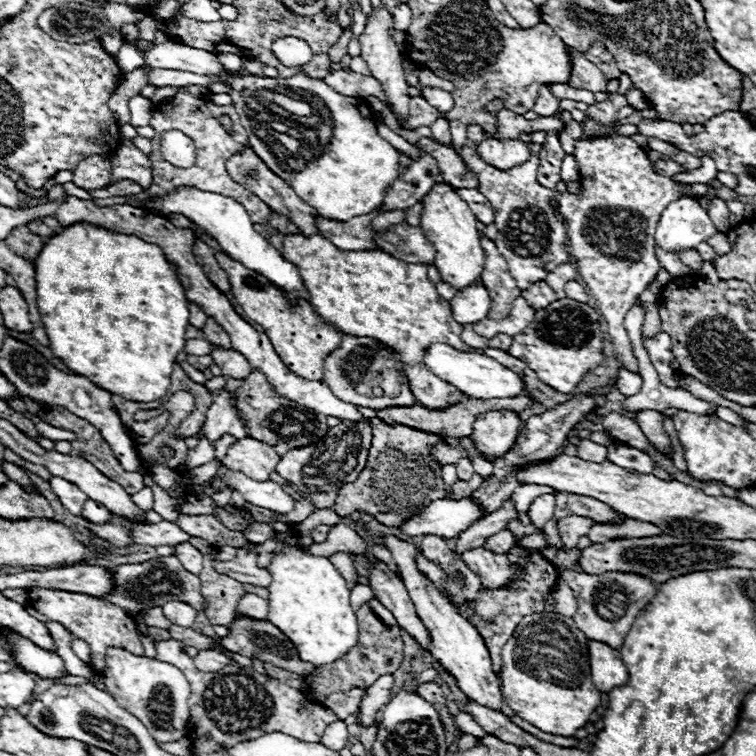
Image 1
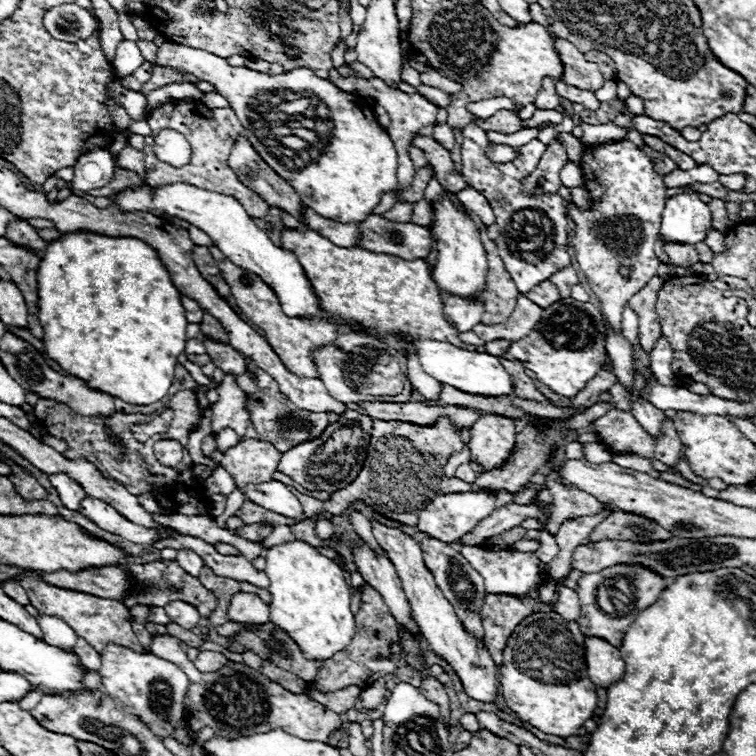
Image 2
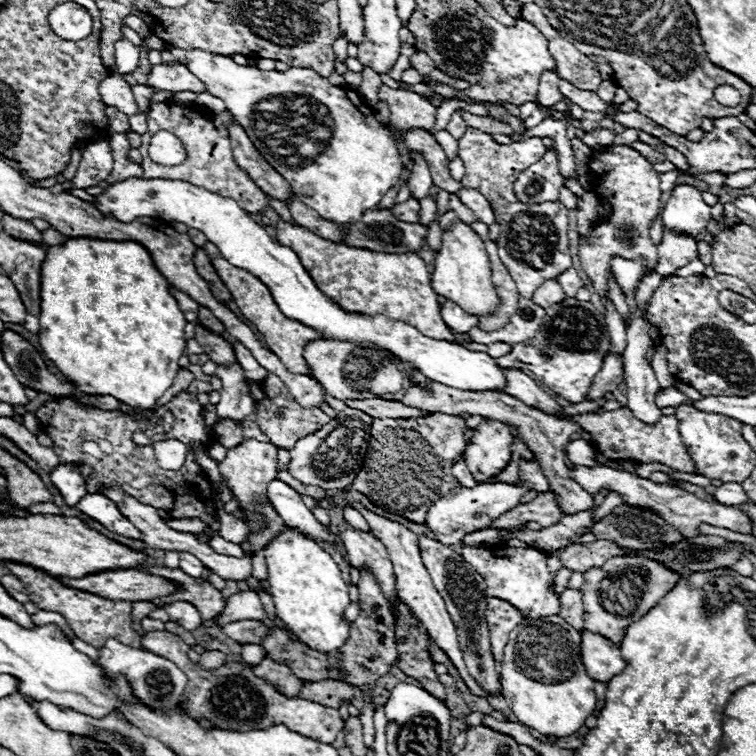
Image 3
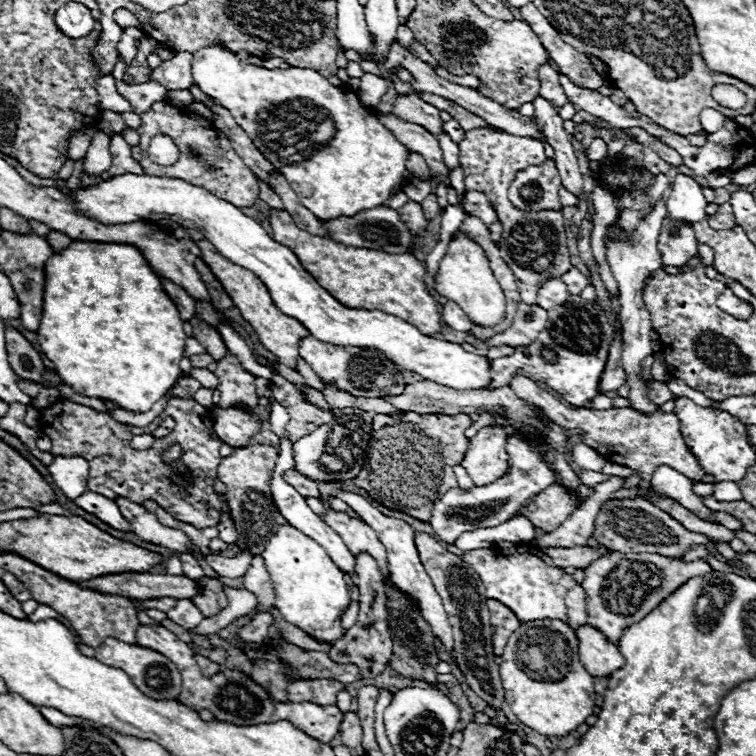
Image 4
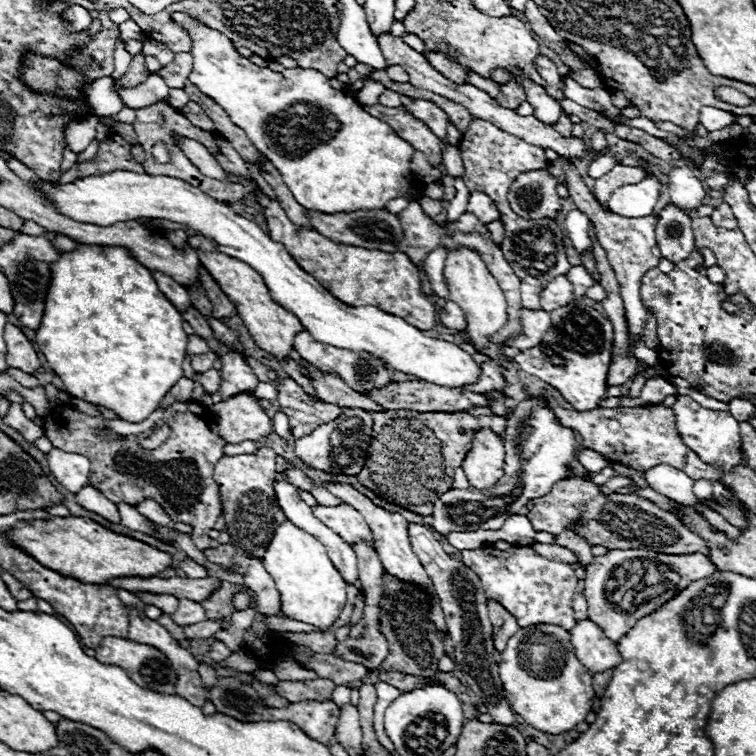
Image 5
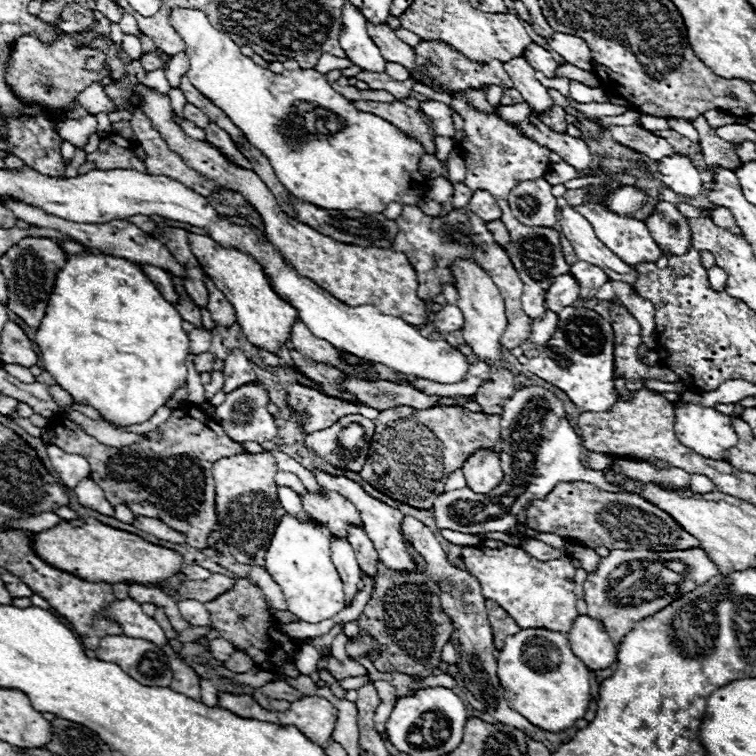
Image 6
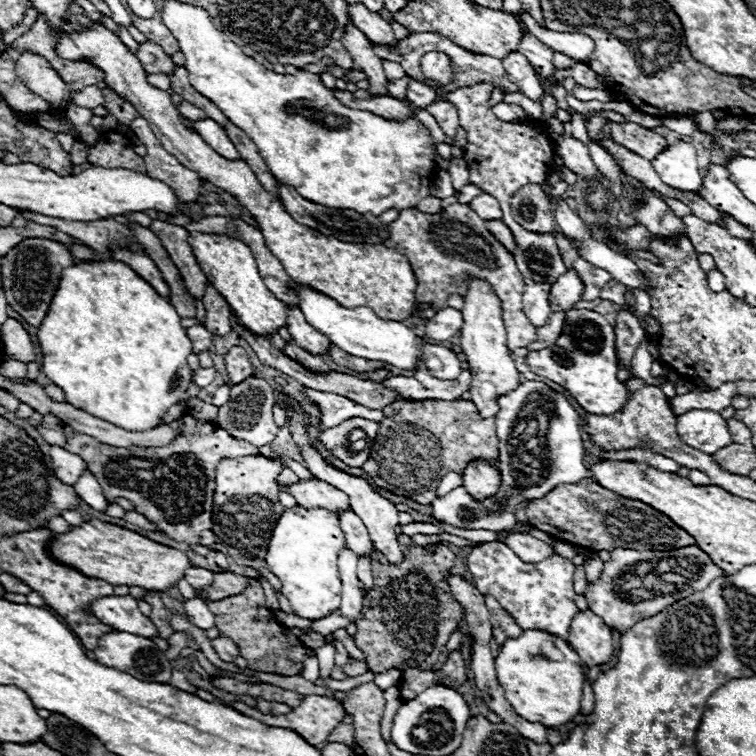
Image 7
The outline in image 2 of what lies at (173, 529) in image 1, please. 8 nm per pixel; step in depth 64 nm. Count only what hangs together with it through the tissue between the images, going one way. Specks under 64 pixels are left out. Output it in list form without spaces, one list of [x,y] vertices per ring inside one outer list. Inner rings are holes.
[[[86,496],[82,500],[78,512],[82,516],[86,516],[88,520],[92,520],[102,530],[114,532],[114,534],[118,534],[118,536],[122,536],[130,542],[136,542],[136,544],[152,546],[160,538],[158,528],[144,528],[144,526],[138,526],[138,524],[132,524],[130,520],[122,518],[112,506],[106,506],[106,502],[102,502],[98,498]]]

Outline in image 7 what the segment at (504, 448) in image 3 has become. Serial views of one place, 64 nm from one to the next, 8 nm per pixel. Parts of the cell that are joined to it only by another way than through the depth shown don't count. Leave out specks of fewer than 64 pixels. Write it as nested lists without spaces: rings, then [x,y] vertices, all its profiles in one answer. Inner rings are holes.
[[[482,458],[472,460],[466,468],[464,468],[464,488],[470,490],[470,494],[474,494],[474,498],[486,498],[494,492],[498,492],[500,486],[500,470],[496,468],[496,464],[490,464]]]

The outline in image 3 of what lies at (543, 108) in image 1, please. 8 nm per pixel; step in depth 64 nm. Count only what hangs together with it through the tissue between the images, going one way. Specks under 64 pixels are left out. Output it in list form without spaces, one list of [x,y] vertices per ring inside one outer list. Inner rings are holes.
[[[544,72],[540,76],[540,90],[538,90],[538,96],[536,96],[536,102],[540,106],[546,106],[546,108],[552,108],[556,102],[562,102],[562,94],[558,90],[558,74],[554,72]]]

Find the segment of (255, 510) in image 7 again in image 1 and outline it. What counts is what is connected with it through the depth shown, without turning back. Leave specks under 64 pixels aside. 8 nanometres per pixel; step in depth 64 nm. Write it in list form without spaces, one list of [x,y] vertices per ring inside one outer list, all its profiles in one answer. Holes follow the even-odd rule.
[[[254,438],[234,442],[228,448],[226,458],[222,460],[224,466],[230,466],[232,470],[242,470],[246,476],[254,480],[268,480],[270,472],[274,472],[278,462],[280,456],[274,452],[274,448]]]

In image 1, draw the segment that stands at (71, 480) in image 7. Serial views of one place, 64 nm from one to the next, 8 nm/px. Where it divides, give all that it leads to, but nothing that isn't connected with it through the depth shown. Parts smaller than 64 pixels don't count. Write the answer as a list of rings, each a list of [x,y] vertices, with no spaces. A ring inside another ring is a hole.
[[[54,476],[50,480],[50,486],[52,486],[52,492],[58,496],[58,500],[62,502],[62,506],[72,516],[82,516],[84,502],[88,500],[88,496],[82,490],[78,490],[78,486],[74,486],[72,482],[66,482],[64,478],[58,478],[58,476]]]

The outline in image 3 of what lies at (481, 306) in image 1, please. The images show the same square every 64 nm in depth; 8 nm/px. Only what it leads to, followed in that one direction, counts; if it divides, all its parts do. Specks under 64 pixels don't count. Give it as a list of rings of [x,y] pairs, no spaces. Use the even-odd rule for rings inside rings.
[[[446,300],[442,304],[442,320],[446,326],[450,326],[454,332],[468,332],[472,326],[478,324],[478,316],[464,312],[456,302]]]

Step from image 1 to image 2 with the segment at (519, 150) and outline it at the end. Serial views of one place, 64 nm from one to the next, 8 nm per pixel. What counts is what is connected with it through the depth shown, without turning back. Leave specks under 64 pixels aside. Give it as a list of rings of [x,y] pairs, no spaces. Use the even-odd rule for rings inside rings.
[[[490,142],[486,146],[486,158],[490,158],[492,162],[498,162],[498,164],[506,164],[510,160],[514,160],[518,156],[518,148],[516,146],[508,146],[508,144],[494,144]]]

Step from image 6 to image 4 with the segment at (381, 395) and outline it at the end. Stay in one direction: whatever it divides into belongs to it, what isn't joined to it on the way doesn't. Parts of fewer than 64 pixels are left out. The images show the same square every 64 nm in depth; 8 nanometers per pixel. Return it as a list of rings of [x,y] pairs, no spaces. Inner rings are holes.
[[[422,380],[422,382],[414,382],[408,384],[404,394],[394,396],[394,398],[384,398],[388,400],[392,406],[398,406],[400,410],[410,410],[410,412],[418,412],[418,414],[494,414],[502,420],[506,420],[508,426],[514,426],[520,434],[530,436],[530,438],[542,438],[548,442],[548,456],[546,460],[552,464],[552,470],[556,472],[556,482],[566,486],[568,490],[576,490],[578,488],[578,476],[572,470],[572,466],[566,460],[566,446],[568,446],[568,428],[562,428],[558,424],[554,424],[550,418],[542,418],[538,414],[538,410],[530,408],[526,402],[522,402],[518,396],[514,396],[514,392],[504,386],[504,388],[496,388],[496,390],[454,390],[448,386],[440,386],[436,382],[430,380]]]

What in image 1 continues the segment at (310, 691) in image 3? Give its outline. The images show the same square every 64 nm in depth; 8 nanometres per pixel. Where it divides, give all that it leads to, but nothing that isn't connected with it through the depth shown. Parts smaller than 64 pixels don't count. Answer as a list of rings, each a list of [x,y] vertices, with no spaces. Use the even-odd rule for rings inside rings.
[[[354,688],[350,692],[346,692],[346,694],[330,694],[322,704],[326,708],[330,708],[340,720],[344,720],[344,718],[348,718],[352,714],[358,716],[364,696],[366,696],[364,688]]]

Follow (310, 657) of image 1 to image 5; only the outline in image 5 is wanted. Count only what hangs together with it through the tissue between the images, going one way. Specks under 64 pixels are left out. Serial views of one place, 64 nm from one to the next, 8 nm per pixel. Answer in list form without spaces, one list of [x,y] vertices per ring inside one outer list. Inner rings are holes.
[[[286,520],[274,532],[274,538],[266,548],[262,562],[280,592],[284,616],[312,624],[322,632],[328,632],[334,626],[338,614],[346,604],[346,582],[326,556],[324,546],[314,536],[306,534],[290,520]]]

